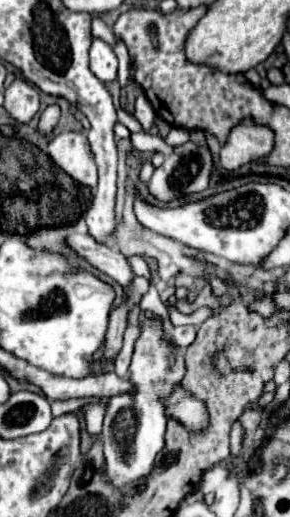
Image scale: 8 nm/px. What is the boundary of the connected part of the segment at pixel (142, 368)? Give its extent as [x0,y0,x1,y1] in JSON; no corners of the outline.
[102,318,184,488]

